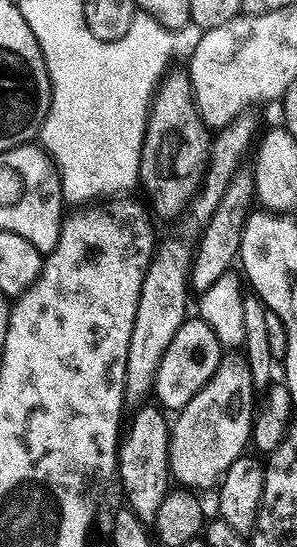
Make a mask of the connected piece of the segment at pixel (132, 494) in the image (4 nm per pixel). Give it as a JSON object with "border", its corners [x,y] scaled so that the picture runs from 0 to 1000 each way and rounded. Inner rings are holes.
{"border":[[[532,744],[481,746],[455,768],[455,784],[441,790],[441,806],[424,806],[407,826],[407,850],[397,872],[414,874],[414,899],[428,905],[424,927],[458,941],[475,956],[519,960],[532,934],[569,898],[562,878],[579,876],[576,843],[562,837],[569,817],[569,768]]]}

